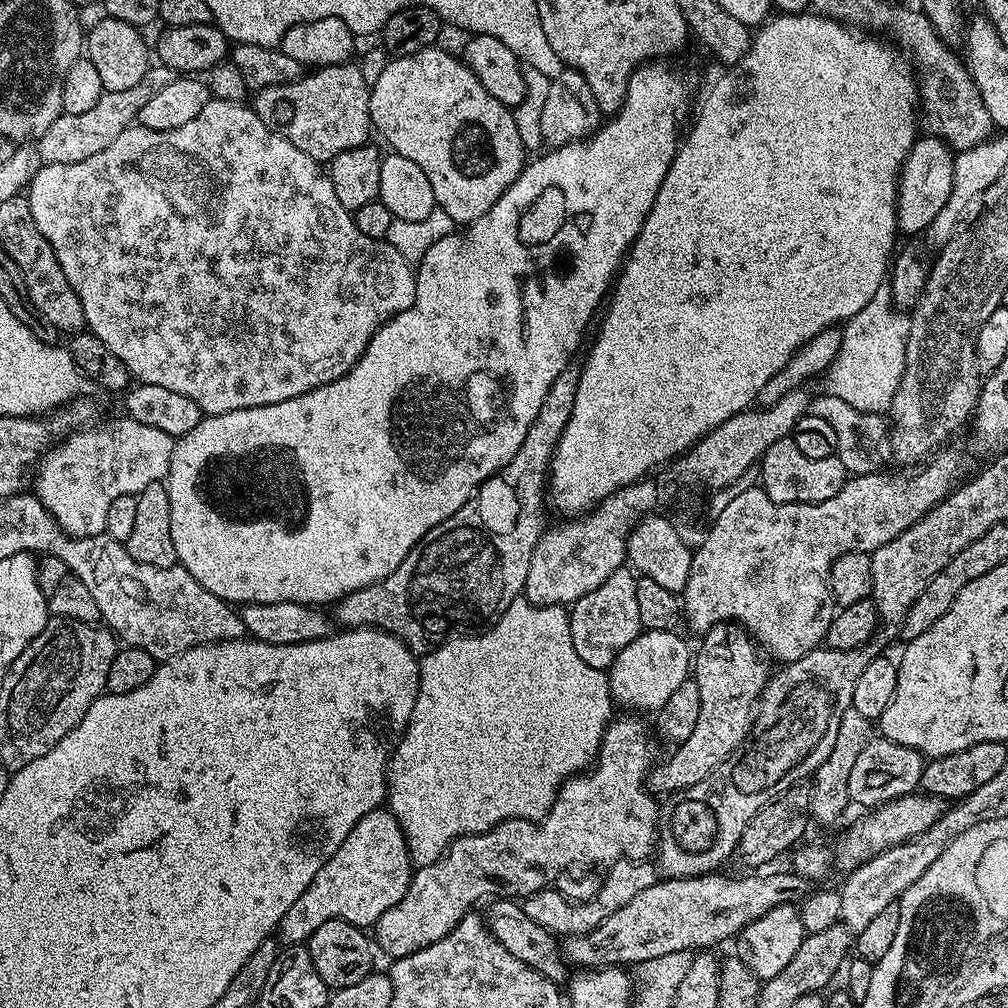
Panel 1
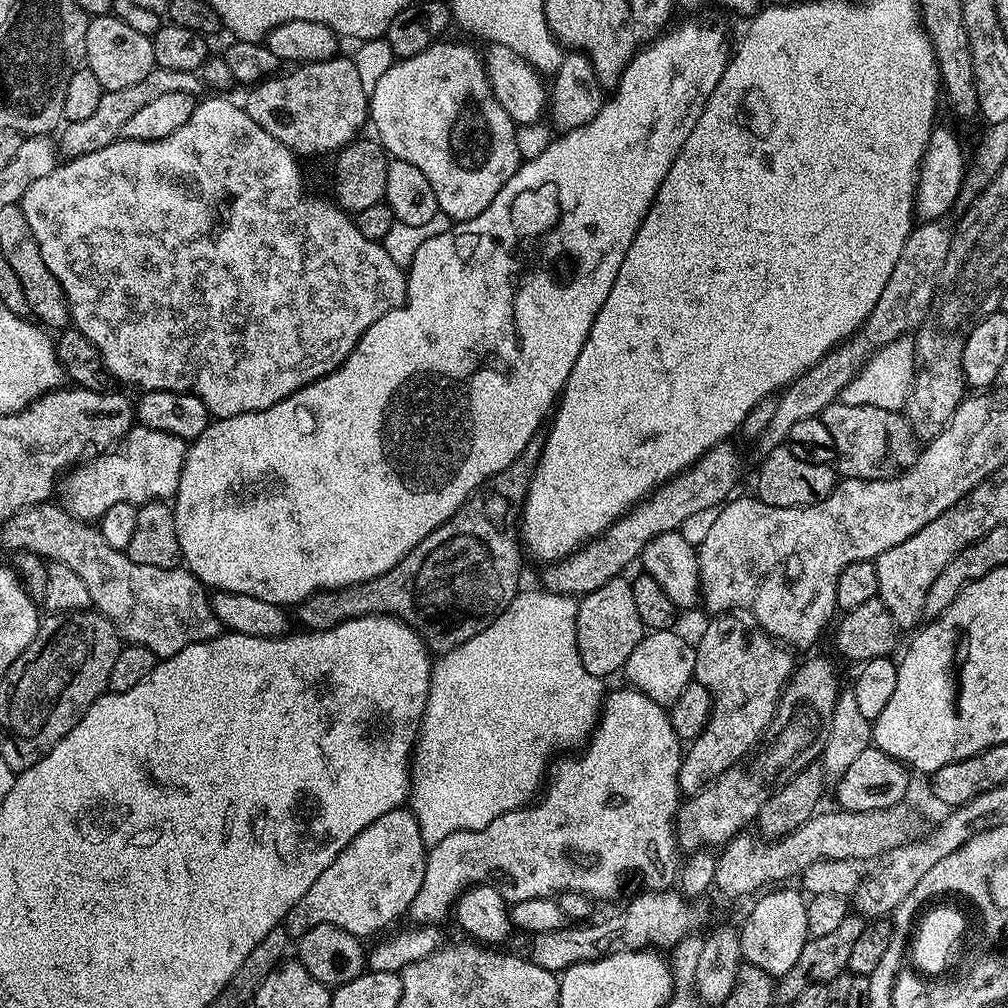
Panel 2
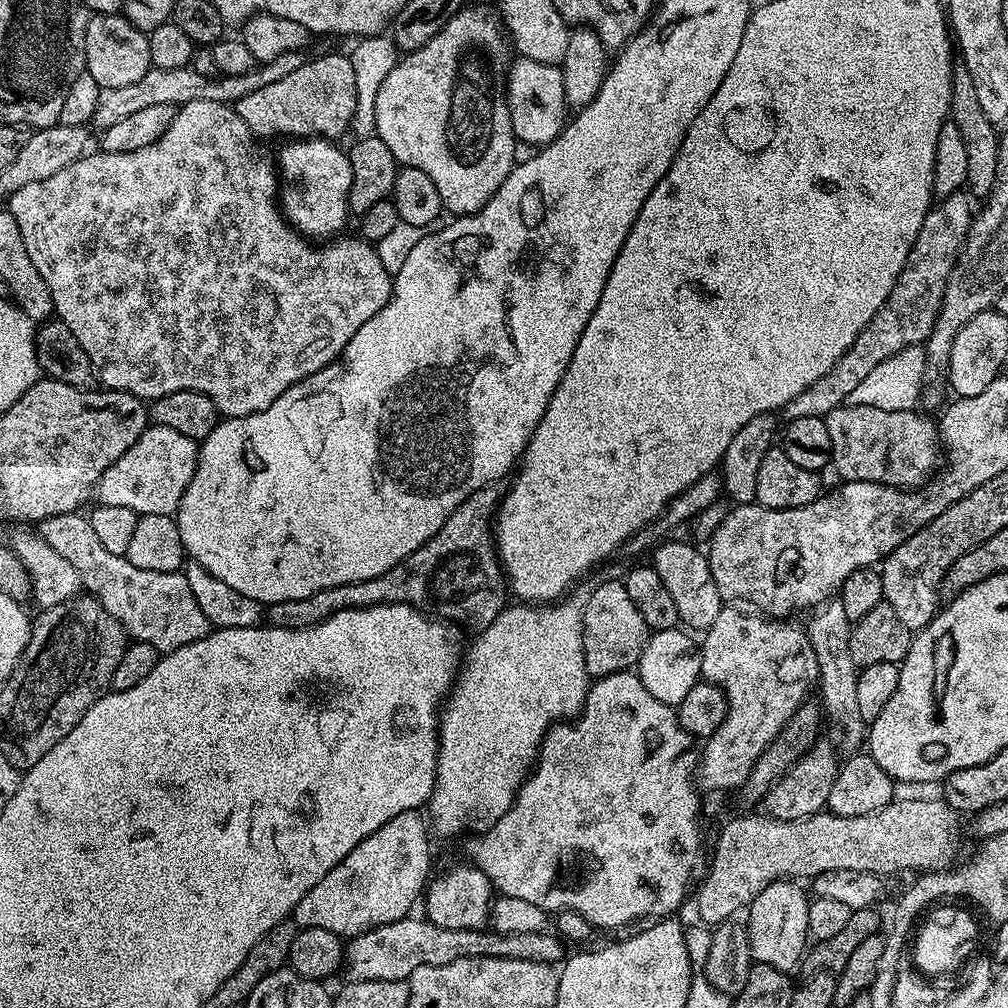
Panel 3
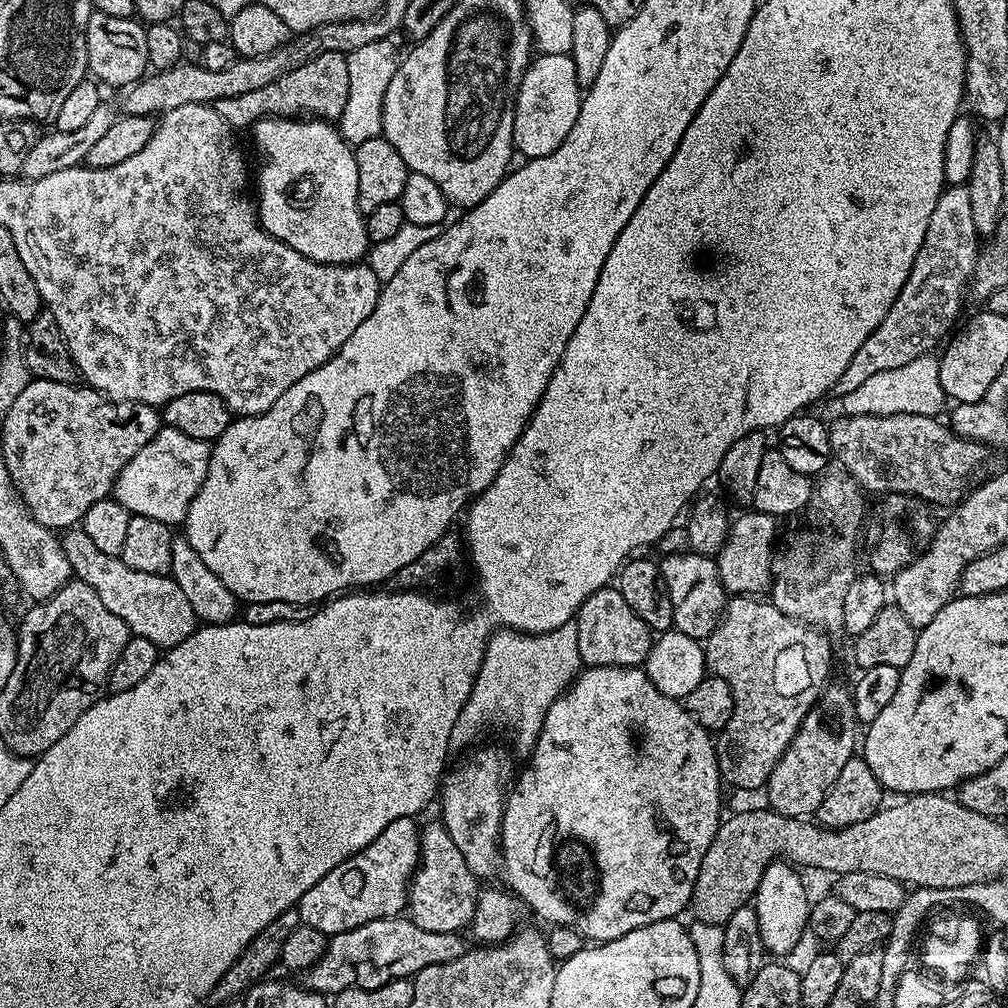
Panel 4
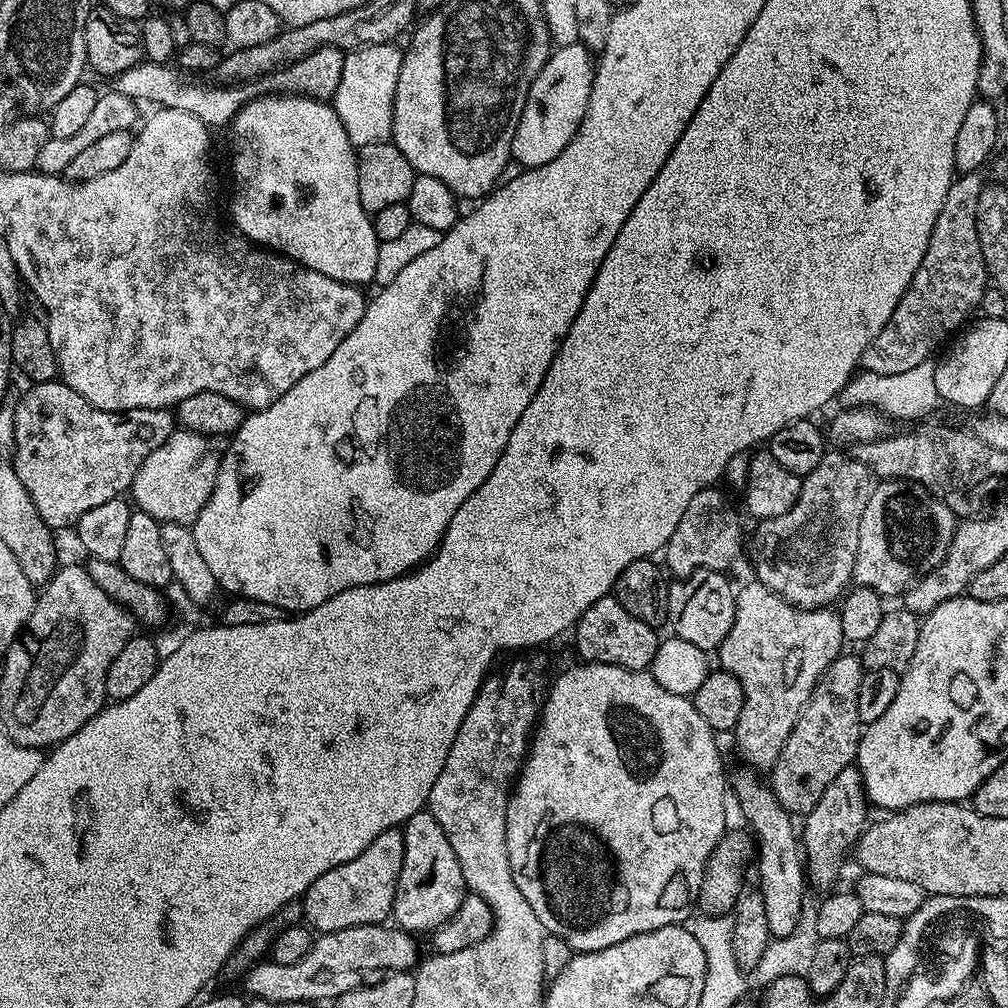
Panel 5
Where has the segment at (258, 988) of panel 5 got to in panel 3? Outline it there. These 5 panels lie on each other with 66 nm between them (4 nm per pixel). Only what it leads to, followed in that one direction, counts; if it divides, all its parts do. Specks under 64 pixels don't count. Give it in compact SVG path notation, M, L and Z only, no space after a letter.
M405 918L371 928L361 936L347 941L343 967L348 968L349 981L353 980L407 980L418 966L446 966L458 958L514 958L526 962L559 965L565 959L565 941L555 931L545 930L534 934L506 934L495 930L446 930L434 926L428 919Z

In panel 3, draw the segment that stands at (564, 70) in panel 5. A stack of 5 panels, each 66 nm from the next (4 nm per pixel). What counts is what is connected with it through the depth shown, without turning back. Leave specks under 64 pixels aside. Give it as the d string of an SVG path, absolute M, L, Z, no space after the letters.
M525 56L513 59L506 72L506 99L512 119L512 134L521 145L551 144L552 139L564 129L564 112L569 111L569 106L566 90L562 86L562 74L557 65L534 62Z

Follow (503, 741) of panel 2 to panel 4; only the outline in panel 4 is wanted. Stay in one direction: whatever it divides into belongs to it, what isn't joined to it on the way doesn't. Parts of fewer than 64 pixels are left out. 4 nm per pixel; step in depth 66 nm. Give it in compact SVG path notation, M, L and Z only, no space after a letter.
M575 623L564 624L549 632L513 632L497 630L492 633L482 658L482 666L478 670L478 678L470 690L470 698L462 710L456 723L456 732L468 740L472 740L483 728L493 724L496 728L512 728L512 740L516 748L523 754L531 753L540 737L542 722L554 706L554 702L572 685L572 681L580 675L582 665L578 654L578 630Z

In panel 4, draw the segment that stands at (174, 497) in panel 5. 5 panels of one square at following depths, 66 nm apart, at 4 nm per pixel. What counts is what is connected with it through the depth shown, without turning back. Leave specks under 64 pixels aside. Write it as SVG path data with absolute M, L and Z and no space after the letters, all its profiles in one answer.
M161 427L158 434L118 474L114 498L133 516L158 518L158 522L169 526L183 525L190 510L190 502L198 494L210 466L212 444L207 440L190 438L182 430Z

